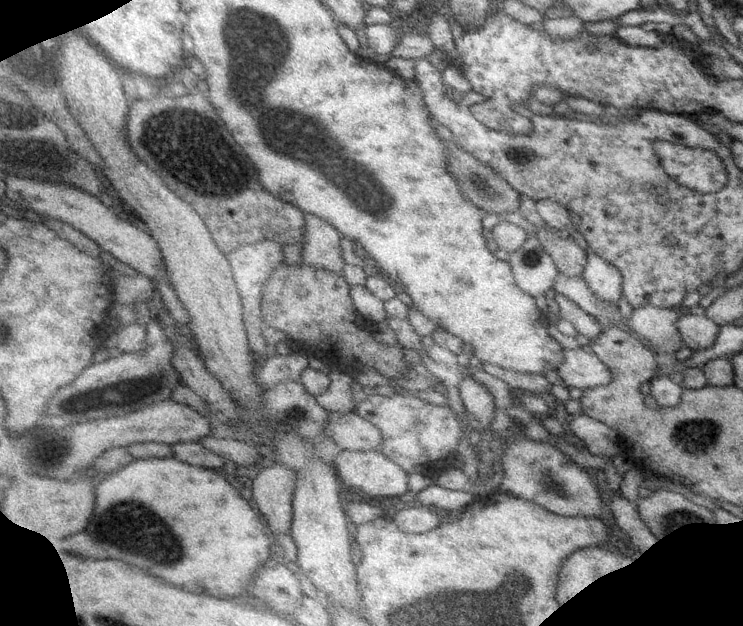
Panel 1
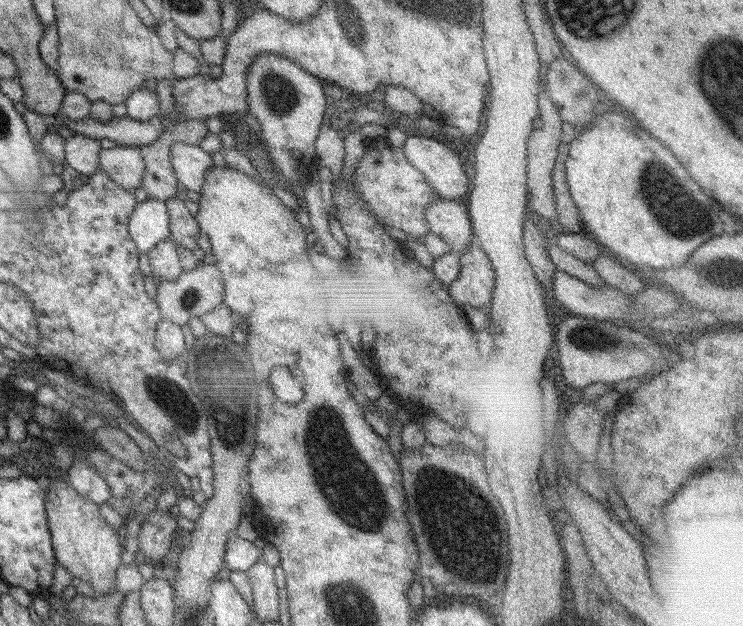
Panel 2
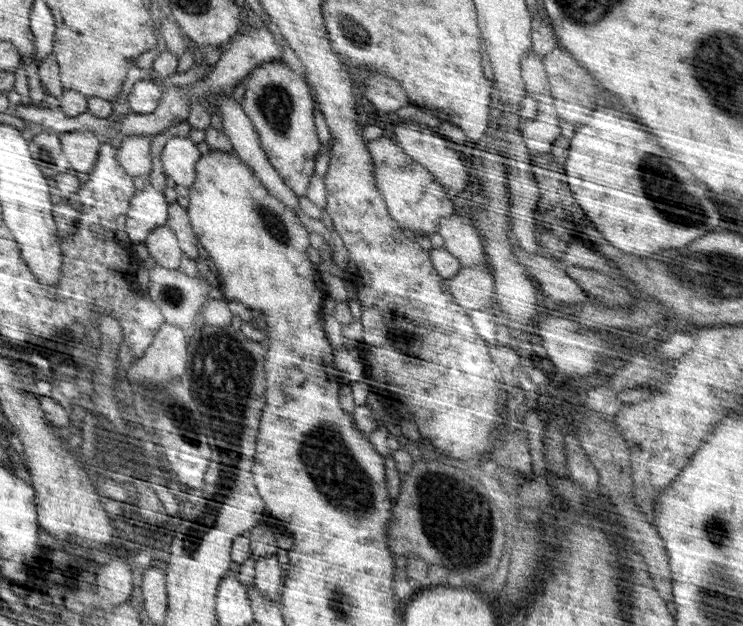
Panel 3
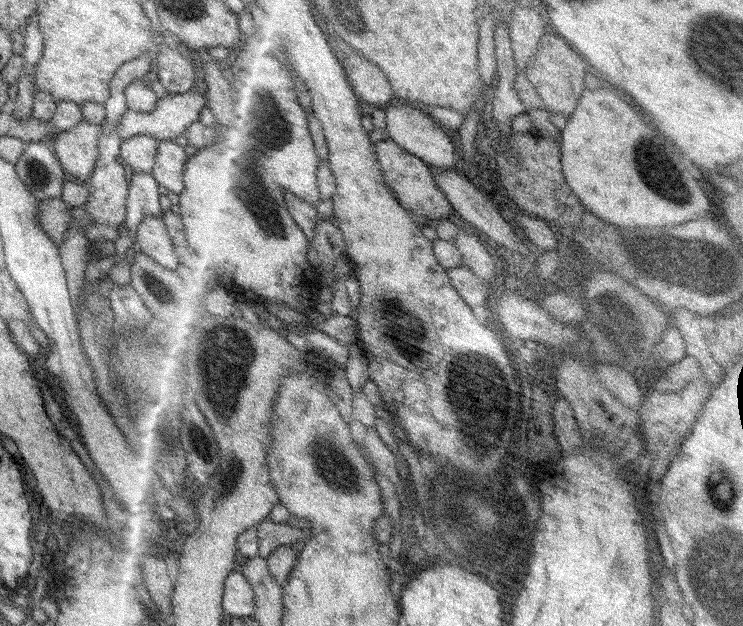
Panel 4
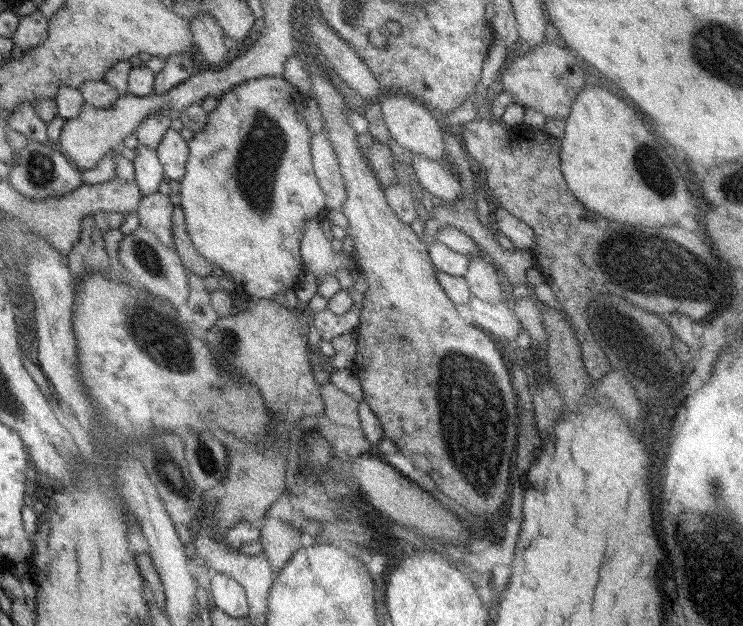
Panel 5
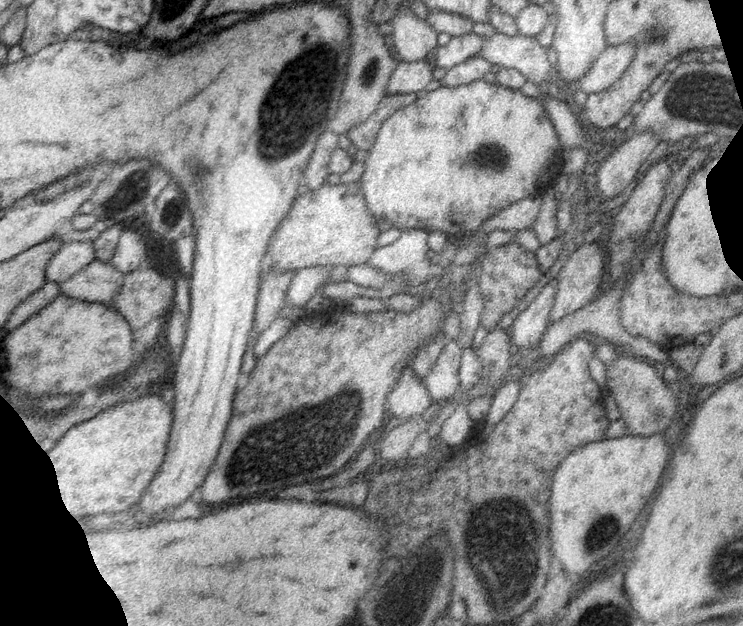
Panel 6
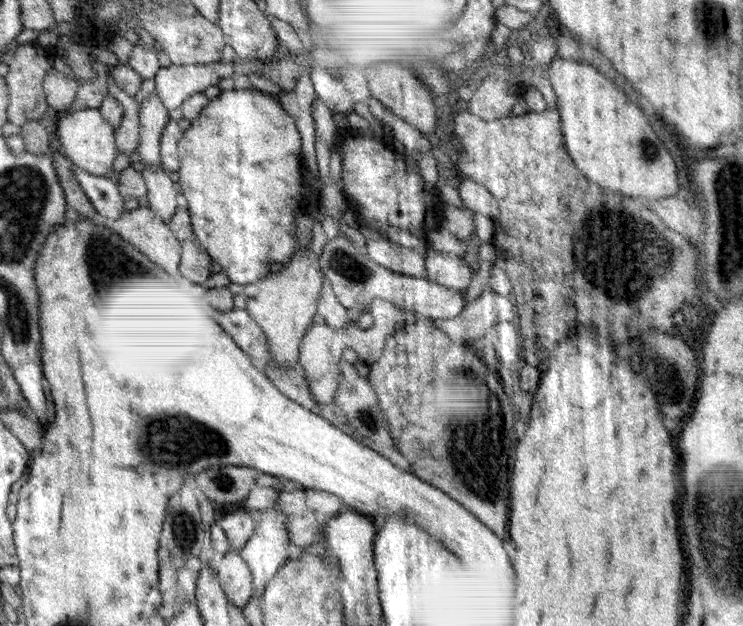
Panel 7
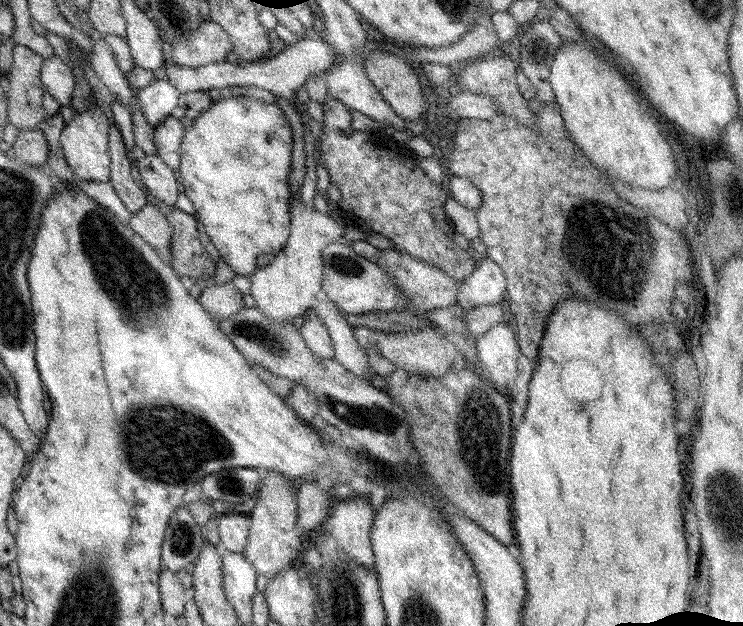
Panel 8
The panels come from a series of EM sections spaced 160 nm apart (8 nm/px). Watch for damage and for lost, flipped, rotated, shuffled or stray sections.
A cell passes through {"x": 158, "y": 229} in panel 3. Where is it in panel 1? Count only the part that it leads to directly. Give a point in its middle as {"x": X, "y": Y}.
{"x": 569, "y": 258}

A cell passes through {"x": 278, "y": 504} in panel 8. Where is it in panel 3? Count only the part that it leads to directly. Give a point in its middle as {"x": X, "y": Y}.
{"x": 266, "y": 615}

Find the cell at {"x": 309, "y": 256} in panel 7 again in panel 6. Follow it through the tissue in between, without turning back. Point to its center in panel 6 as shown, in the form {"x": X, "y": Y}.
{"x": 333, "y": 225}

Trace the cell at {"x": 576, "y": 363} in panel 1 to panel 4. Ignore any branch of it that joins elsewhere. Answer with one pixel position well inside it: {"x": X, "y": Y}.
{"x": 172, "y": 159}

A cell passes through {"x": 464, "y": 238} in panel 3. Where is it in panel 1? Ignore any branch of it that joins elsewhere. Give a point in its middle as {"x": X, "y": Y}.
{"x": 349, "y": 429}

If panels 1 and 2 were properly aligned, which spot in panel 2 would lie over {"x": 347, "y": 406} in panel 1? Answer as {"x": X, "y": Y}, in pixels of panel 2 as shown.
{"x": 433, "y": 239}

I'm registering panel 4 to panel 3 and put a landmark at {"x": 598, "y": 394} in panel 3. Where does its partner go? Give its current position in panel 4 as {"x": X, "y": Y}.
{"x": 601, "y": 385}

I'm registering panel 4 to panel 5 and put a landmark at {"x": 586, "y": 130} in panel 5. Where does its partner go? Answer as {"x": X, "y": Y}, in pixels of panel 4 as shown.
{"x": 584, "y": 121}

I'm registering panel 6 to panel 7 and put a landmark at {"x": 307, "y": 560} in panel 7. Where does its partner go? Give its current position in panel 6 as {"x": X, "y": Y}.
{"x": 117, "y": 326}

